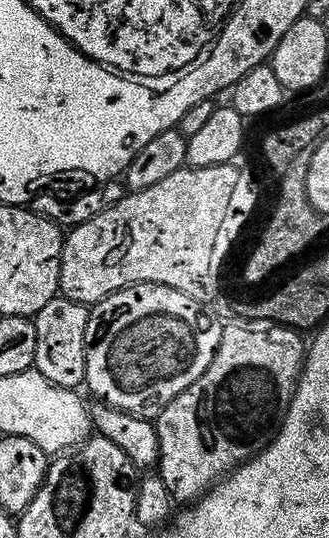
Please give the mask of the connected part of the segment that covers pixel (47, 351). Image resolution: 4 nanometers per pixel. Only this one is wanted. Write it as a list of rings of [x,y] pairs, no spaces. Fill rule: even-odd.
[[[57,297],[33,318],[36,327],[35,370],[58,387],[75,390],[86,379],[86,331],[89,308]]]

